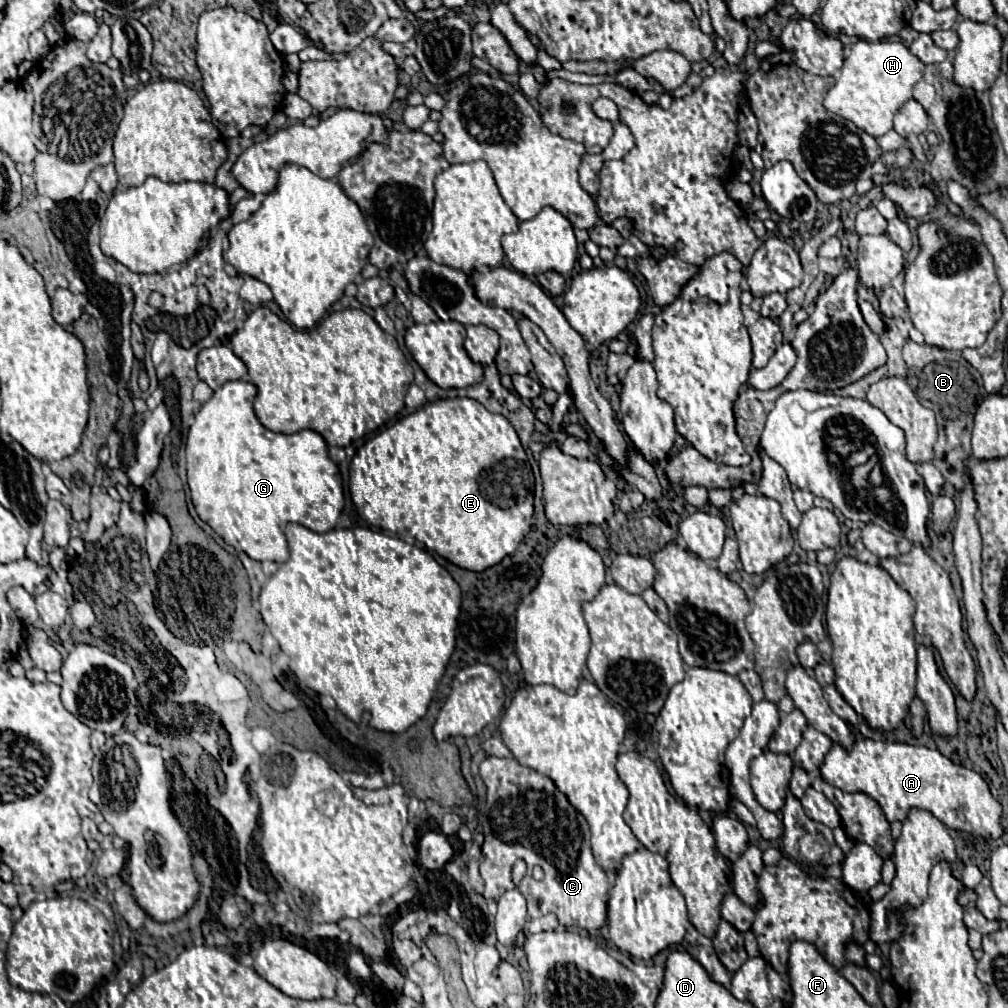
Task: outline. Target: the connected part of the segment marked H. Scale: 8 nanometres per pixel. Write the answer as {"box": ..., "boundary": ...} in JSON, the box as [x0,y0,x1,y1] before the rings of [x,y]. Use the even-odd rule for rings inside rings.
{"box":[824,40,924,138],"boundary":[[[858,40],[850,46],[850,56],[844,60],[836,84],[828,90],[824,106],[874,138],[882,136],[892,130],[894,112],[912,98],[912,88],[922,78],[922,72],[924,64],[902,42]]]}

